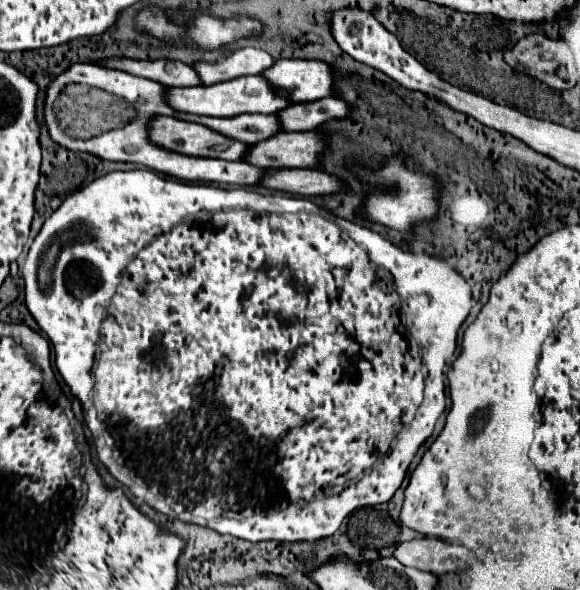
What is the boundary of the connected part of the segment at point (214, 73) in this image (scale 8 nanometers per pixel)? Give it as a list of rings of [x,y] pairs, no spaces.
[[[253,47],[237,49],[217,63],[211,63],[211,61],[193,63],[195,73],[199,75],[199,79],[203,79],[205,85],[229,81],[229,79],[243,77],[243,75],[261,75],[271,65],[273,65],[273,57]]]

